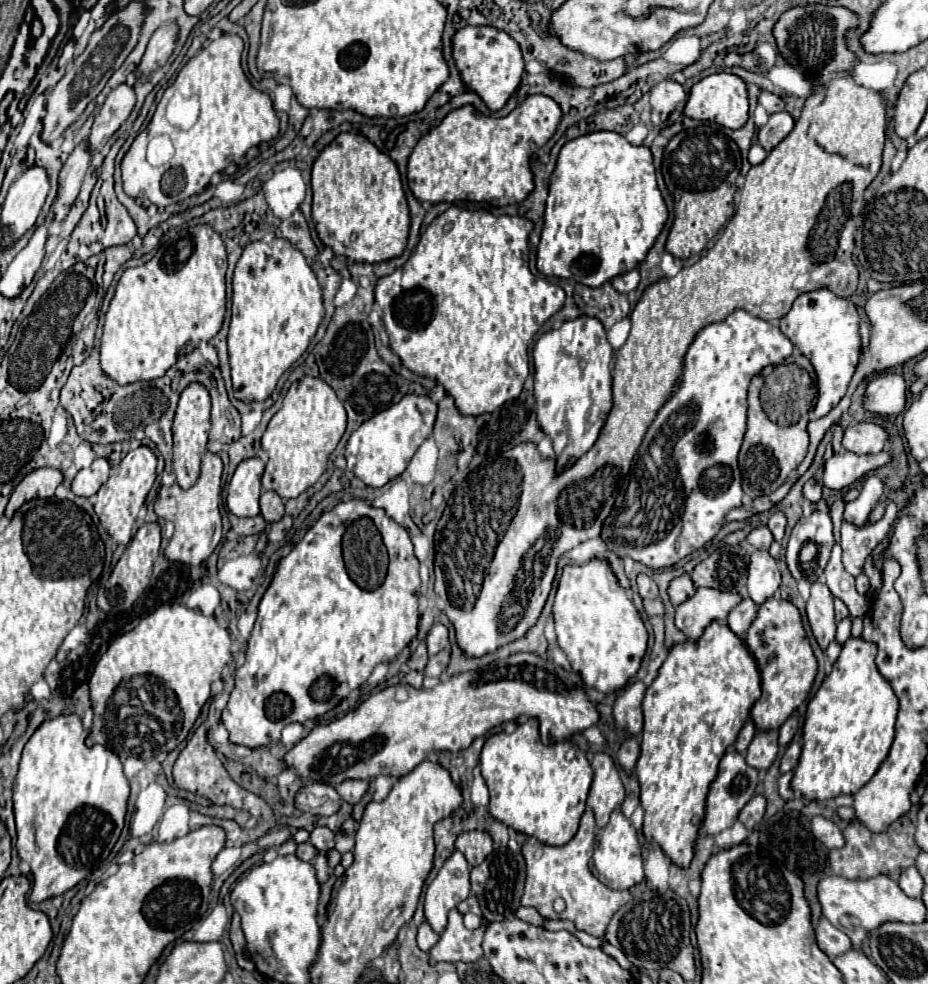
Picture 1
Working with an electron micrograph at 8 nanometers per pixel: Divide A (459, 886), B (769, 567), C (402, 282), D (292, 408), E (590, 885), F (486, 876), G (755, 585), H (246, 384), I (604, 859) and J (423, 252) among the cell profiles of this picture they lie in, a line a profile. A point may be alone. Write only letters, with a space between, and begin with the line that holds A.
A
B G
C J
D
E
F
H
I

